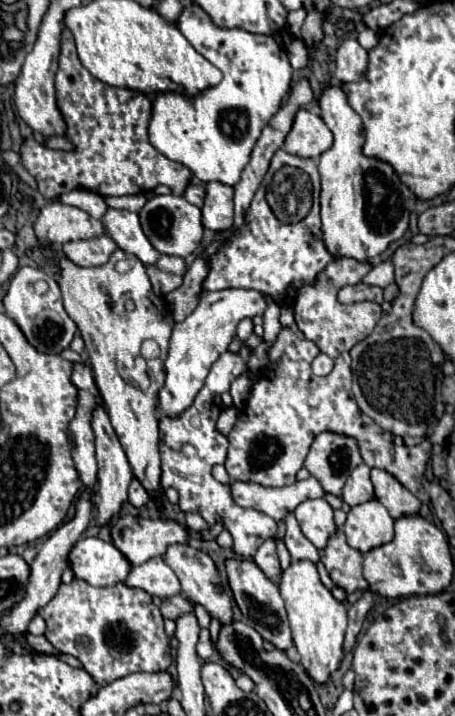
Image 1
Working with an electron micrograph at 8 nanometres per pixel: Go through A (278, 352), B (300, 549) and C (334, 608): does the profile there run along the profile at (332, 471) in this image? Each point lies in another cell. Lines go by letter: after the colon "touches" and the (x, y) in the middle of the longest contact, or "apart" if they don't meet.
A: touches (335, 434)
B: apart
C: apart

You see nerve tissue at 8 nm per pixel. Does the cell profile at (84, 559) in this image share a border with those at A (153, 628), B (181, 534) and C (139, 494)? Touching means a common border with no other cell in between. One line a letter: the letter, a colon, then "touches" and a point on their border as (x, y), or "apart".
A: touches (95, 585)
B: touches (120, 553)
C: apart

